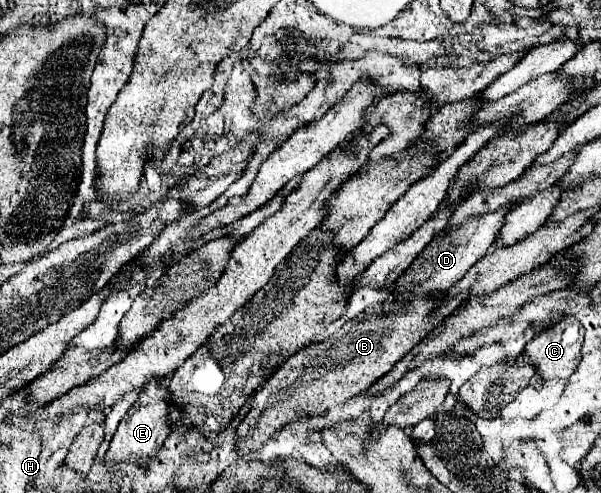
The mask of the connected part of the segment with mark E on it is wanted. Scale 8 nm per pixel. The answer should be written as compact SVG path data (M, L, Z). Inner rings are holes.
M155 379L139 393L137 403L121 419L117 433L111 439L111 447L103 459L103 465L113 469L121 463L135 461L141 469L145 469L147 463L151 463L151 459L155 459L155 455L159 453L165 437L171 433L167 425L167 409L169 409L169 391L161 387L159 379Z

